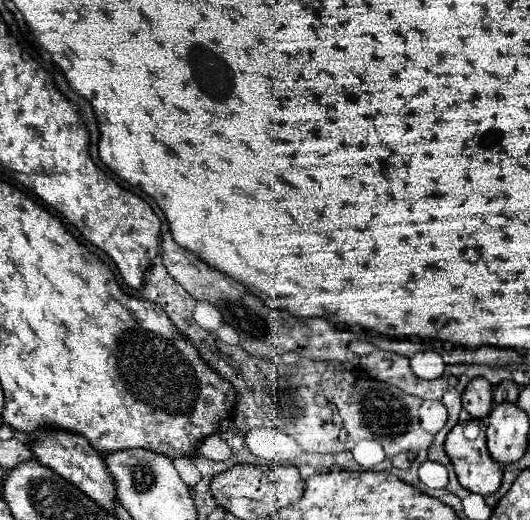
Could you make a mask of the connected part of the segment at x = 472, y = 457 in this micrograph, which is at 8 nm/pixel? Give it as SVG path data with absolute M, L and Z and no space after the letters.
M458 422L446 438L446 454L450 456L460 484L476 494L494 494L502 484L502 466L486 452L486 436L480 430L476 440L464 438L464 424Z

